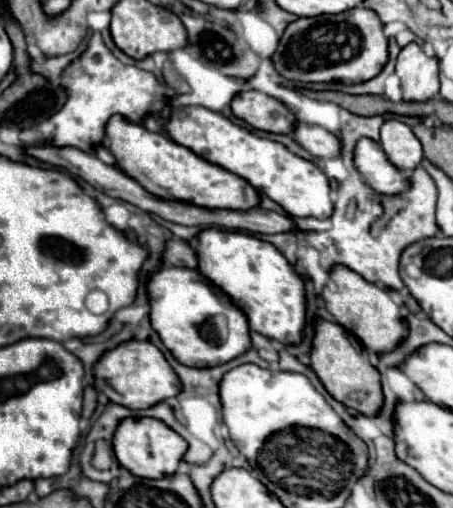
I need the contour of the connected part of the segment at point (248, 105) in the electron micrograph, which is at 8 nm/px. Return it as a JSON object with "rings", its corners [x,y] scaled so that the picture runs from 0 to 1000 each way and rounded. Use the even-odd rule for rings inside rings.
{"rings":[[[576,179],[523,183],[510,199],[510,219],[554,250],[594,262],[642,262],[651,246],[651,230],[629,207]]]}

